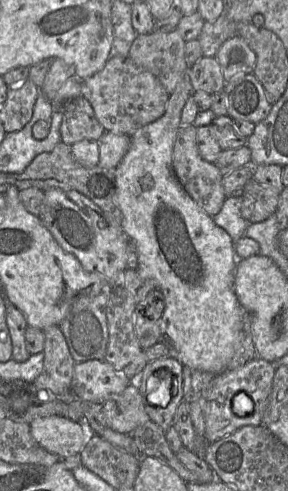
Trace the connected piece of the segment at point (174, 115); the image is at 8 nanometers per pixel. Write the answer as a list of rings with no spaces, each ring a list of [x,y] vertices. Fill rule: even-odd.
[[[185,75],[177,84],[175,90],[170,94],[166,105],[165,113],[156,121],[138,129],[130,136],[130,147],[121,162],[114,169],[115,173],[115,195],[116,202],[121,211],[122,224],[121,227],[127,236],[135,242],[138,254],[137,272],[142,280],[155,281],[155,288],[159,289],[164,297],[165,308],[160,318],[160,342],[164,343],[170,350],[170,356],[176,358],[183,366],[188,366],[199,371],[211,372],[215,375],[220,375],[227,371],[229,362],[235,352],[235,341],[239,332],[242,329],[242,319],[244,311],[246,311],[238,300],[235,292],[235,271],[238,263],[238,257],[235,252],[235,243],[231,236],[221,227],[216,225],[211,216],[206,214],[191,196],[184,190],[178,181],[172,167],[173,146],[179,127],[181,126],[182,109],[188,98],[192,95],[194,89],[190,79]]]

